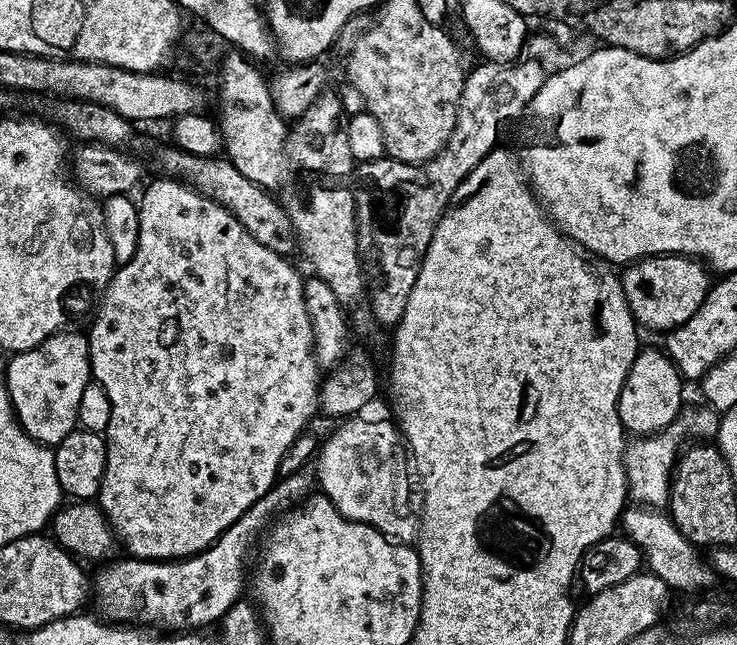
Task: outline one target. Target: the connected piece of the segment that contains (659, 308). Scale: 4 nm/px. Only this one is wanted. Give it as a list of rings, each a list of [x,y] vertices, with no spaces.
[[[681,255],[645,256],[619,273],[626,302],[641,329],[653,328],[661,334],[687,322],[702,306],[710,287],[710,272],[699,259]]]

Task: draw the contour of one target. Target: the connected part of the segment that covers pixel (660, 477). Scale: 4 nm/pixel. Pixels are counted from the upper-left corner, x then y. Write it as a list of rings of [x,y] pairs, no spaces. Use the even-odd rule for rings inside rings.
[[[708,406],[685,409],[670,426],[660,432],[633,439],[625,447],[624,472],[627,474],[629,497],[637,504],[649,508],[662,508],[671,496],[671,477],[683,445],[683,438],[710,438],[719,428],[719,415]]]

